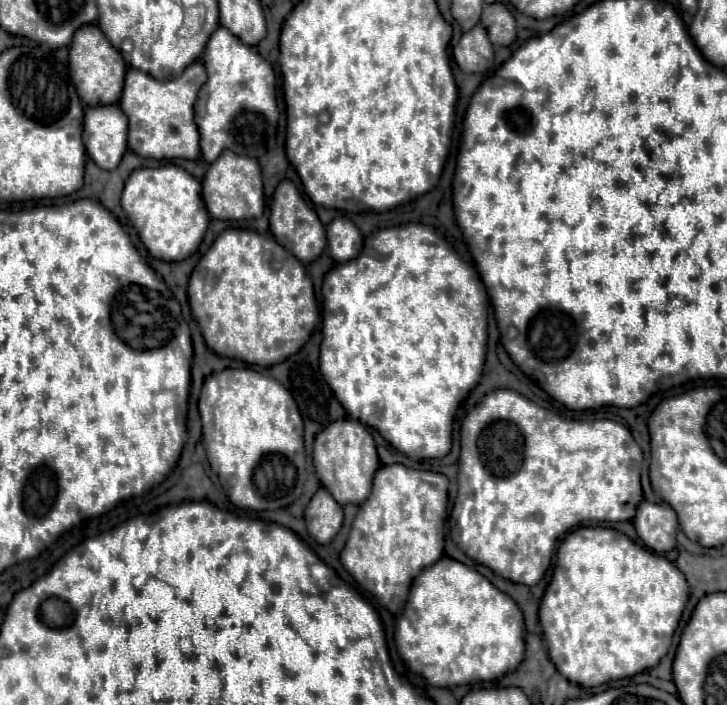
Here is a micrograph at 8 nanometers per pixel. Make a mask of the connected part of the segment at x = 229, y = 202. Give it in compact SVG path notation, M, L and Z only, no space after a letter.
M223 151L223 155L205 173L203 199L213 219L221 219L221 221L259 219L265 209L259 163L251 157L241 157L241 155L235 155L233 151Z

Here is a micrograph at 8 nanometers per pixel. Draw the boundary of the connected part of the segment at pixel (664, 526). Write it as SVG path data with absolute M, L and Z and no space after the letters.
M643 501L633 519L637 535L655 553L667 553L677 545L677 515L675 511L661 503Z

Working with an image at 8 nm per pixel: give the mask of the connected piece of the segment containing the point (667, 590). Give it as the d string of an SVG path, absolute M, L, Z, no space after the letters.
M581 527L569 533L557 549L553 579L539 607L539 625L557 671L571 683L595 687L653 669L671 647L687 597L685 575L665 557L653 555L615 529Z

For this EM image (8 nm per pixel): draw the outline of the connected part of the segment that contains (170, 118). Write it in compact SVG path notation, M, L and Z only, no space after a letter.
M199 61L191 63L179 79L167 83L161 83L139 69L129 69L121 97L121 109L129 119L129 149L141 157L153 159L197 159L199 131L195 131L193 103L205 79L207 75Z

